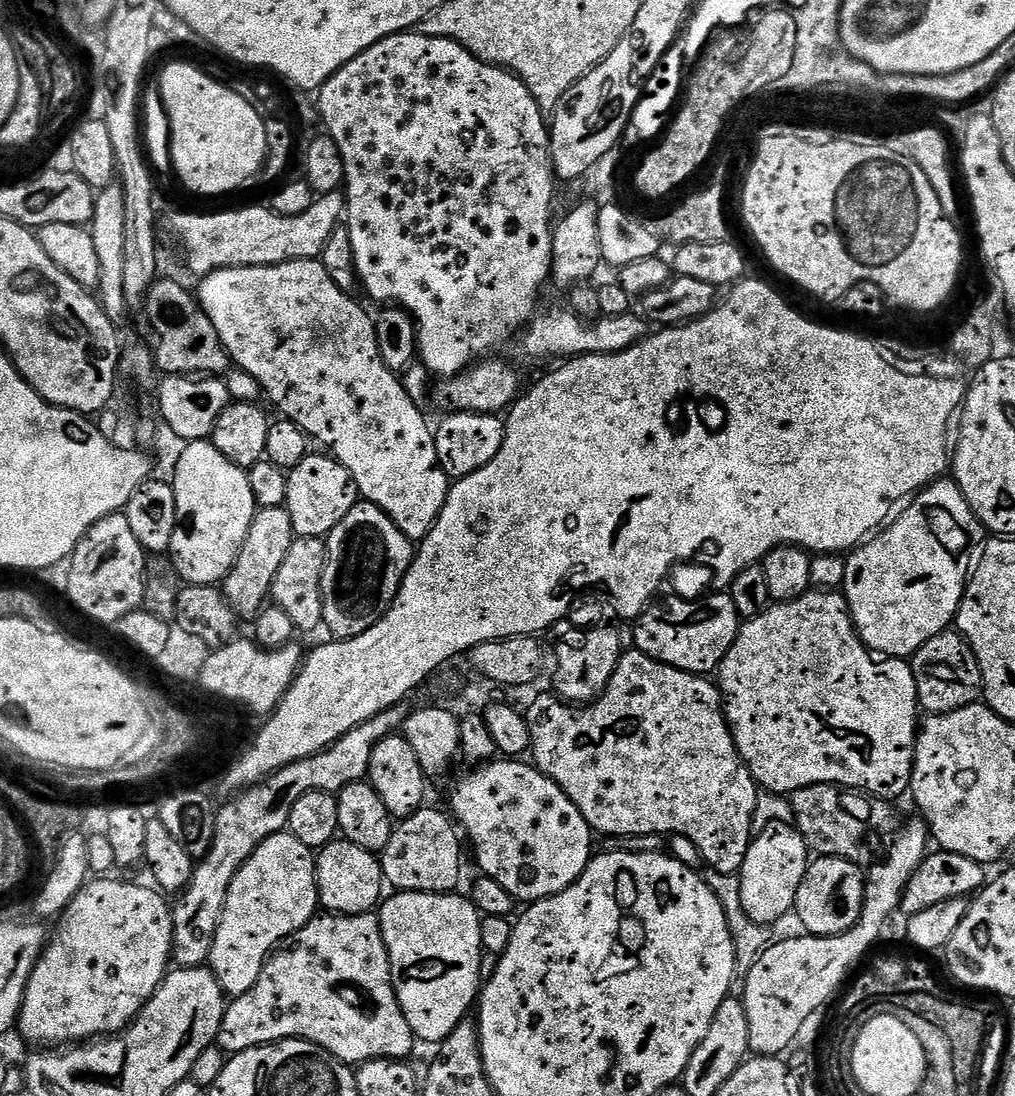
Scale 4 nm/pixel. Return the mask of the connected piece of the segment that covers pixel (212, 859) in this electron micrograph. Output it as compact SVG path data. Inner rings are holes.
M404 702L387 708L374 718L354 726L354 730L338 738L323 752L282 766L264 780L243 789L237 795L240 796L237 800L219 805L214 826L214 842L208 853L199 857L198 863L193 867L190 882L184 891L179 893L177 900L180 901L171 905L172 960L175 967L203 968L211 961L214 938L222 922L222 910L226 906L230 886L234 878L238 878L238 870L246 866L254 850L258 850L258 846L262 846L266 838L287 829L294 802L298 802L302 794L335 794L341 792L347 784L361 783L367 777L370 754L374 754L374 746L378 746L378 742L382 742L387 736L399 733L409 711L409 705Z

